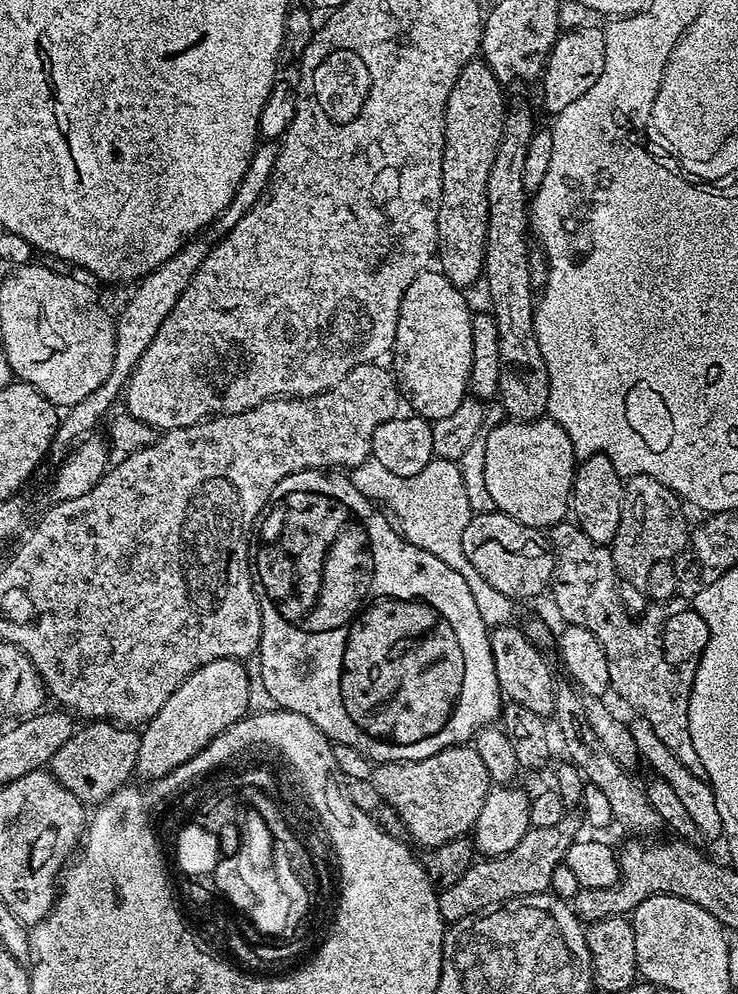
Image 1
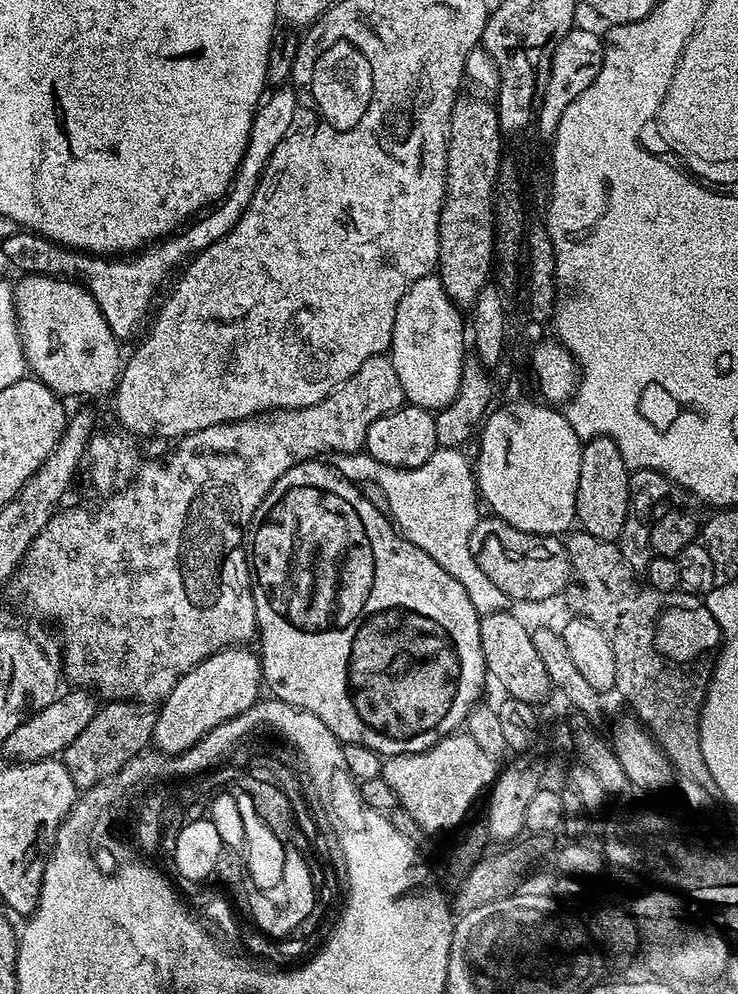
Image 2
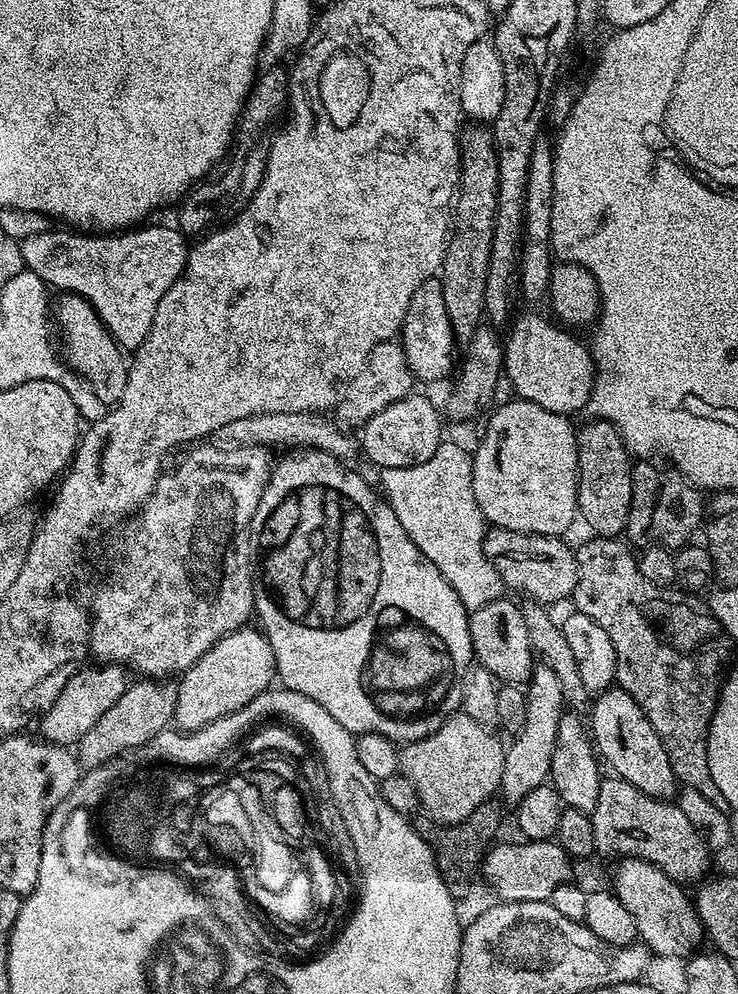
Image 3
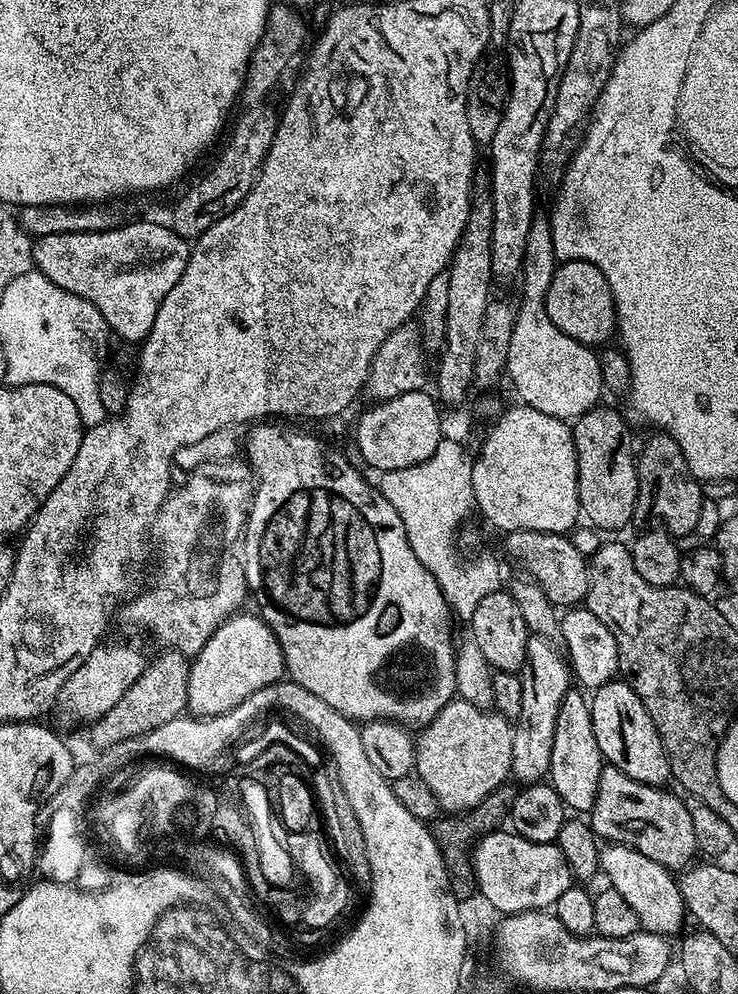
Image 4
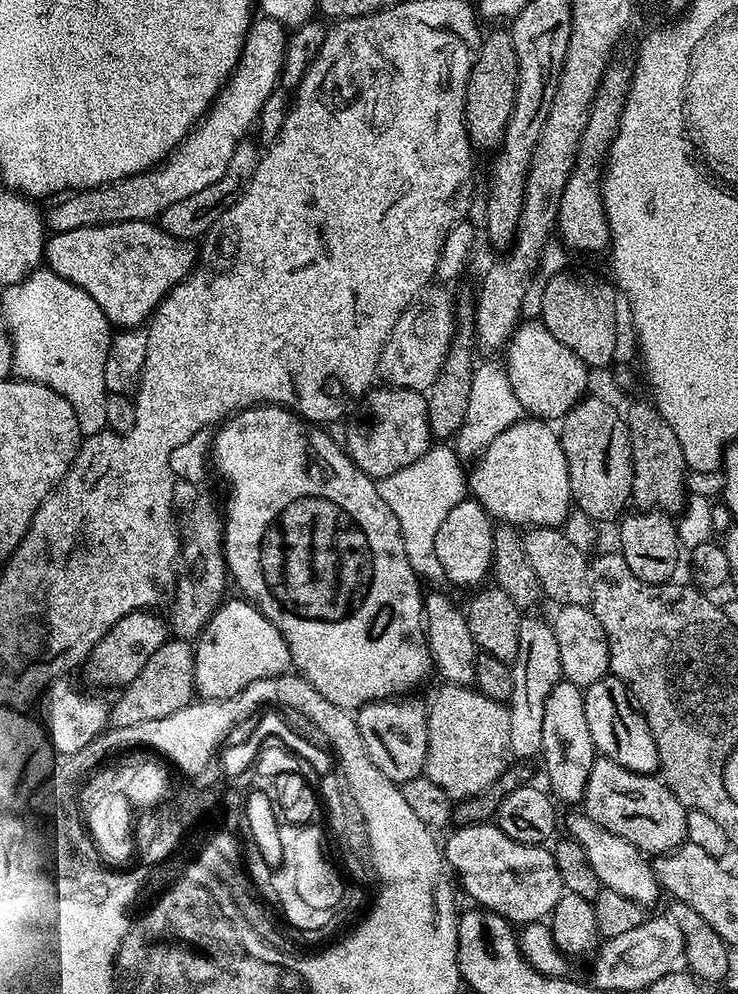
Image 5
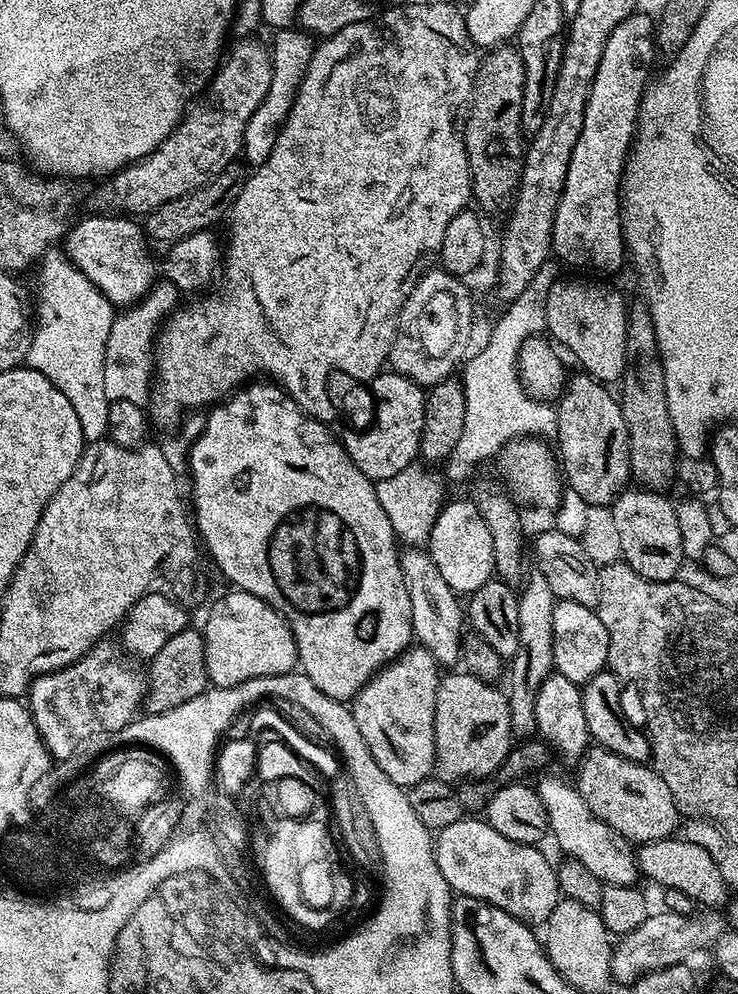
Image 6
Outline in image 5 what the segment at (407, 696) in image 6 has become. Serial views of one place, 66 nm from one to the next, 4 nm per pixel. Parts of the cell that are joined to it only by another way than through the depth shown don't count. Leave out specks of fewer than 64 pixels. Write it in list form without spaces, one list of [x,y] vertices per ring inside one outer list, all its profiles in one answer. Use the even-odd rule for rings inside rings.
[[[412,698],[374,700],[355,713],[358,734],[362,734],[362,743],[366,746],[366,754],[370,754],[370,762],[374,762],[386,778],[399,785],[423,773],[428,749],[428,713],[425,705],[408,699]]]

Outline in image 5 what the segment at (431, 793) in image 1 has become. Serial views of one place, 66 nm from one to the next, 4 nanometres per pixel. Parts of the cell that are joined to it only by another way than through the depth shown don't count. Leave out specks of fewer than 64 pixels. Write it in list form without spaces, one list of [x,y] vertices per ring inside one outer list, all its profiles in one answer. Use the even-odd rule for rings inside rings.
[[[445,683],[444,689],[432,700],[428,713],[428,749],[423,775],[442,786],[453,800],[486,790],[504,773],[510,763],[510,714],[499,700],[486,698],[467,684]]]

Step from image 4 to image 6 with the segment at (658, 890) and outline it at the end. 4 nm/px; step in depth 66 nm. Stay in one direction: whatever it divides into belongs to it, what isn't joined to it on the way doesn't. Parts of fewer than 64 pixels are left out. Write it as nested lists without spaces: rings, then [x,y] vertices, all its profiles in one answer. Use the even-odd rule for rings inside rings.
[[[543,776],[539,777],[540,784],[537,783],[535,789],[542,798],[542,806],[546,806],[551,839],[556,839],[557,846],[564,851],[563,855],[582,862],[604,884],[635,885],[636,876],[641,875],[641,870],[636,864],[636,853],[629,840],[593,814],[590,806],[586,806],[586,798],[582,798],[579,790],[569,781],[567,784],[560,776]]]

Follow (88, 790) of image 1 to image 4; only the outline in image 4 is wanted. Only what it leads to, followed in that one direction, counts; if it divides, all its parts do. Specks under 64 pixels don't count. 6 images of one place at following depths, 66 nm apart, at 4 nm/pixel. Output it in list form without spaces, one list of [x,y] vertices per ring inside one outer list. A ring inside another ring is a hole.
[[[172,649],[161,653],[160,656],[151,659],[150,665],[138,676],[138,680],[106,714],[91,723],[90,738],[95,747],[101,748],[141,736],[173,721],[176,716],[183,715],[188,704],[191,663],[182,653]]]

